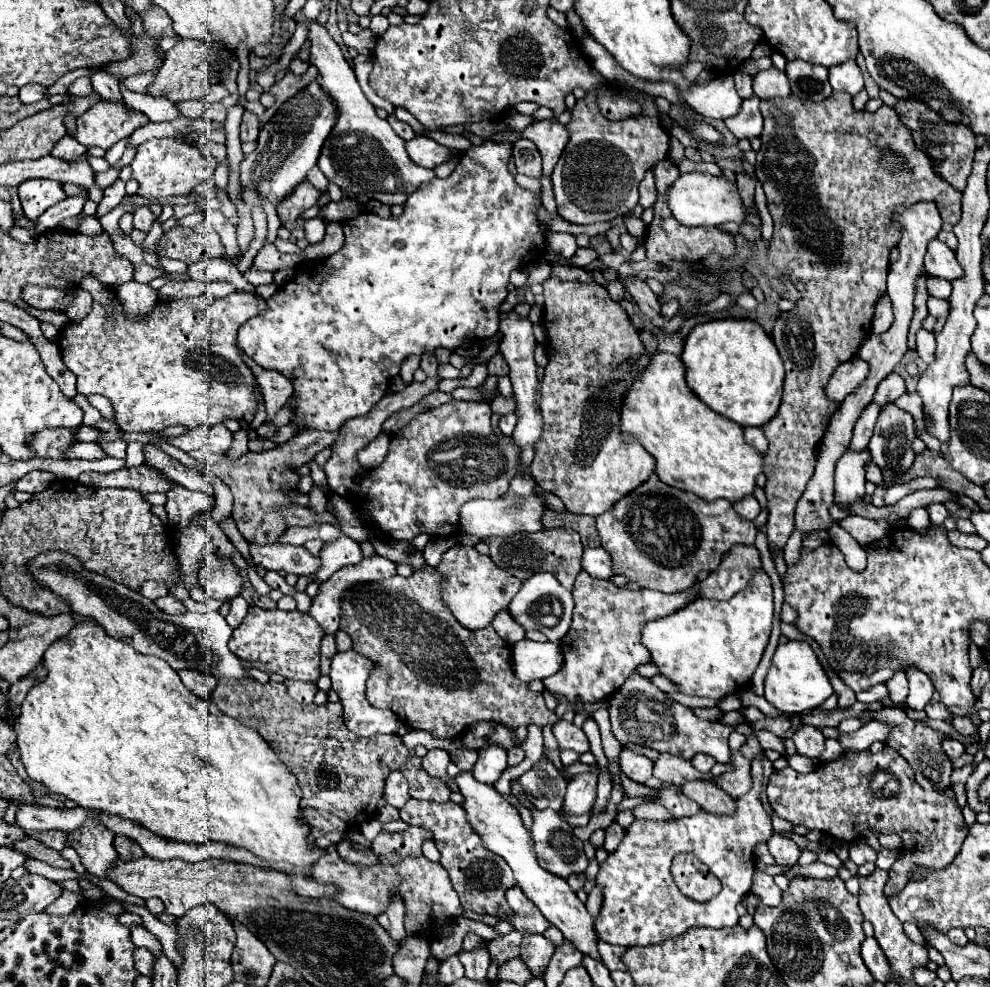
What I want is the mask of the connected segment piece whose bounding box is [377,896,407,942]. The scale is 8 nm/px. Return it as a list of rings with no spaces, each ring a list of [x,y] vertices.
[[[399,896],[391,898],[391,904],[387,906],[387,910],[377,916],[377,922],[389,930],[389,936],[393,936],[393,940],[401,942],[407,934],[405,934],[405,928],[403,928],[403,912],[405,912],[405,906],[403,906],[403,900]]]

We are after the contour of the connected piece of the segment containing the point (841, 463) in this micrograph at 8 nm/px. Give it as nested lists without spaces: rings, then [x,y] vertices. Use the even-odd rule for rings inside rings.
[[[847,448],[845,456],[837,460],[835,472],[835,498],[841,502],[841,508],[849,512],[849,504],[861,500],[865,494],[865,466],[871,462],[867,450],[855,452]]]

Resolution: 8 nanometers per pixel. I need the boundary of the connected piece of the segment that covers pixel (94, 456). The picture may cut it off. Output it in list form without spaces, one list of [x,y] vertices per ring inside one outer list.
[[[75,442],[65,452],[66,459],[101,460],[105,458],[105,452],[99,448],[97,442]]]

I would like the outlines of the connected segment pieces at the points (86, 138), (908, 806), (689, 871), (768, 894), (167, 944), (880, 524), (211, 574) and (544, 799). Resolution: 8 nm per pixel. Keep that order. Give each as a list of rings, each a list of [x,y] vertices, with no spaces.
[[[99,100],[93,108],[89,108],[83,116],[77,118],[77,130],[73,134],[73,138],[77,142],[81,142],[83,146],[99,146],[103,150],[109,150],[115,142],[127,138],[133,130],[137,130],[139,126],[147,124],[149,118],[137,110],[127,110],[125,106],[119,106],[119,104],[111,104],[111,102],[103,102]]]
[[[883,748],[877,754],[871,754],[869,750],[863,752],[845,752],[833,762],[819,764],[809,774],[799,774],[793,768],[777,770],[773,772],[769,784],[767,784],[767,798],[775,814],[789,820],[791,824],[803,824],[809,830],[819,830],[825,836],[831,836],[841,842],[853,842],[857,840],[857,834],[871,828],[879,834],[897,834],[903,842],[903,852],[893,862],[889,870],[889,880],[883,888],[883,894],[889,898],[897,894],[911,878],[913,868],[945,868],[951,864],[955,854],[961,850],[961,844],[969,832],[963,814],[955,802],[953,790],[945,792],[933,792],[927,794],[913,778],[913,770],[909,768],[907,760],[899,756],[893,748]]]
[[[689,852],[677,854],[673,858],[671,870],[673,870],[673,880],[677,888],[691,900],[705,902],[705,900],[711,900],[721,890],[721,884],[713,876],[713,872],[709,872],[709,868],[705,868],[705,864],[701,864]]]
[[[755,870],[751,892],[753,892],[753,894],[761,900],[761,904],[765,904],[765,906],[777,906],[777,904],[781,904],[781,890],[775,886],[773,876],[769,876],[767,872]]]
[[[123,900],[117,901],[121,902],[128,912],[141,916],[145,928],[160,941],[163,947],[163,953],[173,962],[176,968],[179,968],[183,962],[183,958],[175,946],[177,939],[175,926],[173,924],[162,923],[156,916],[151,914],[146,907],[137,906]]]
[[[848,516],[848,519],[839,521],[843,527],[861,546],[868,546],[877,542],[891,532],[891,526],[886,520],[873,520],[861,516]]]
[[[219,558],[219,560],[221,560],[221,564],[223,564],[223,570],[221,570],[221,572],[215,572],[215,570],[201,568],[201,570],[199,570],[199,584],[203,586],[203,590],[205,590],[213,600],[227,602],[227,600],[231,600],[233,596],[239,596],[243,578],[239,576],[239,568],[233,566],[227,558]]]
[[[539,760],[529,772],[525,772],[519,778],[527,800],[537,808],[551,808],[561,812],[563,800],[565,800],[565,788],[567,782],[559,774],[559,770],[549,760]]]

